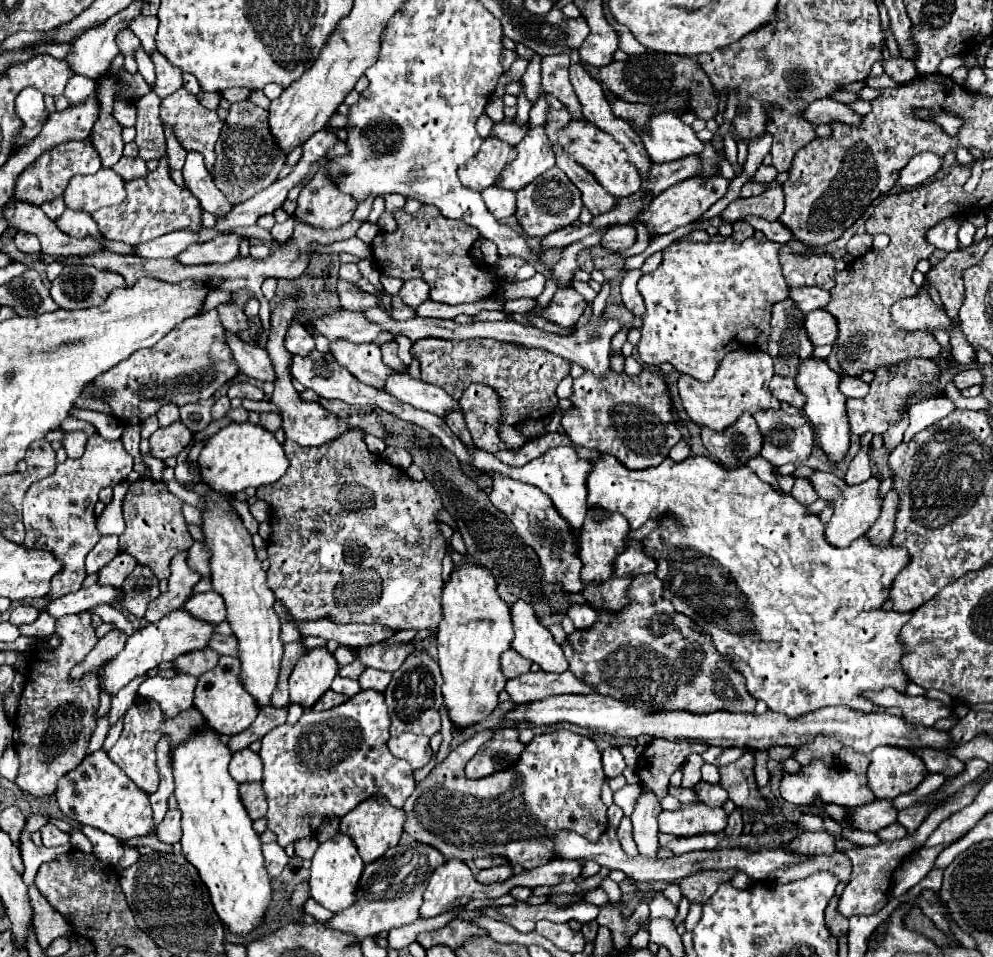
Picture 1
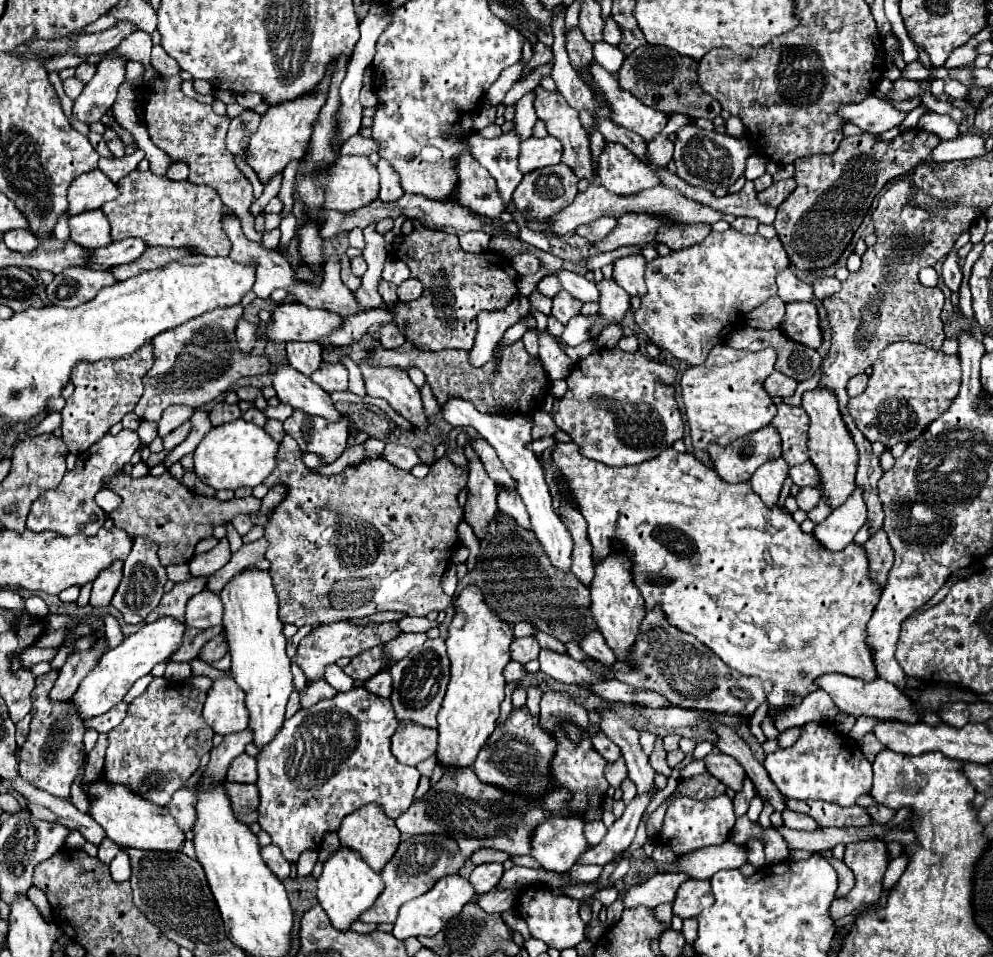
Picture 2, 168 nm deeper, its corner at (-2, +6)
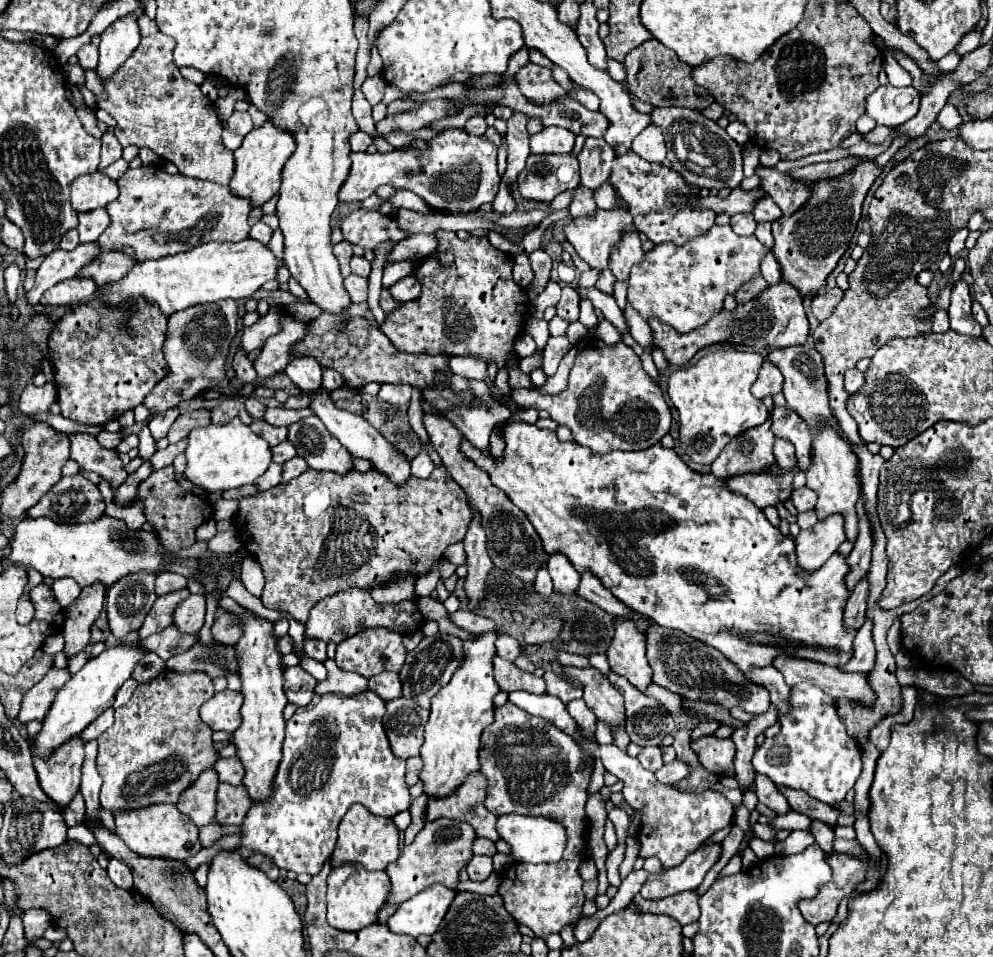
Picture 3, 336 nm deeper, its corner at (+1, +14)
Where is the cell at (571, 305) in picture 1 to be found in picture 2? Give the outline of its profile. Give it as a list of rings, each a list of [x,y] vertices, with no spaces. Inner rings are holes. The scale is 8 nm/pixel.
[[[561,290],[555,298],[553,298],[553,316],[561,322],[567,324],[573,316],[577,316],[581,312],[581,302],[577,302],[577,298],[573,298],[569,292]]]

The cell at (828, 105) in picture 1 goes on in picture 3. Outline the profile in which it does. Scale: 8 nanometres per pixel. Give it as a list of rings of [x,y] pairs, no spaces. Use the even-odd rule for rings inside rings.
[[[880,86],[866,98],[866,114],[876,120],[878,126],[900,126],[916,116],[920,106],[920,94],[914,86],[894,88]]]

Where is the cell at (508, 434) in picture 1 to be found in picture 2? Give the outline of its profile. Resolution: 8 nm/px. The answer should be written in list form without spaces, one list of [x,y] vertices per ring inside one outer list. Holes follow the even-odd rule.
[[[453,398],[443,406],[443,418],[451,426],[461,426],[461,428],[471,426],[485,440],[489,440],[489,444],[495,448],[499,460],[503,462],[505,470],[517,482],[517,492],[519,492],[519,496],[523,498],[523,502],[527,506],[527,512],[531,516],[533,532],[535,532],[537,540],[541,542],[545,554],[549,556],[551,564],[561,572],[569,572],[571,570],[571,552],[573,552],[571,532],[561,522],[561,518],[557,518],[557,514],[553,512],[553,506],[551,506],[551,500],[549,500],[549,488],[545,486],[545,478],[543,478],[543,468],[541,468],[537,456],[527,448],[527,444],[533,440],[531,438],[533,422],[529,418],[525,418],[525,416],[503,418],[503,416],[493,416],[493,414],[481,414],[477,408],[469,406],[469,402],[465,402],[461,398]]]

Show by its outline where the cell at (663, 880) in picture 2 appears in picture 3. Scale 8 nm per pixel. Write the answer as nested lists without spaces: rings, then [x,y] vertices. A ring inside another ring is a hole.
[[[720,844],[700,846],[694,854],[688,854],[686,860],[674,870],[662,870],[650,874],[640,890],[640,896],[646,900],[658,900],[658,898],[678,894],[682,890],[698,888],[706,872],[718,860],[718,856],[720,856]]]

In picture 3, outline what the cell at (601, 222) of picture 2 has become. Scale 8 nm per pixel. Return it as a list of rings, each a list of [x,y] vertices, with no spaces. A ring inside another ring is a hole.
[[[580,186],[576,190],[576,194],[574,194],[574,200],[572,200],[572,204],[570,204],[568,210],[570,210],[572,218],[584,218],[588,214],[594,214],[596,202],[592,200],[592,192],[588,188]]]

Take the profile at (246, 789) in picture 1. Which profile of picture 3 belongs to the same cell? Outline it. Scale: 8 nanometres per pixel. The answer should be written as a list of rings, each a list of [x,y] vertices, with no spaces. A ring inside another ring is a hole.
[[[220,784],[218,786],[218,808],[216,808],[216,820],[218,824],[242,824],[242,818],[246,818],[250,810],[250,796],[246,786],[230,786]]]

